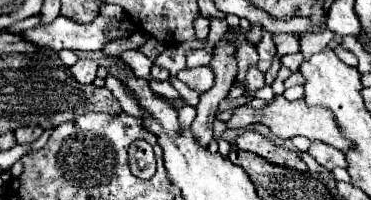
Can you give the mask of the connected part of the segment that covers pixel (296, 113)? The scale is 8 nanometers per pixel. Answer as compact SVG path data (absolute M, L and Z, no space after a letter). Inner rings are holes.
M278 95L272 103L268 103L268 107L264 109L250 109L246 105L236 107L232 119L228 121L228 127L232 129L242 129L250 123L264 123L270 127L272 133L276 133L282 139L290 139L294 135L304 135L308 139L320 139L336 149L340 149L342 153L346 153L350 147L354 147L354 143L350 143L350 139L346 139L334 119L334 115L330 115L330 111L326 111L324 107L308 107L304 99L298 101L286 101L282 95Z

